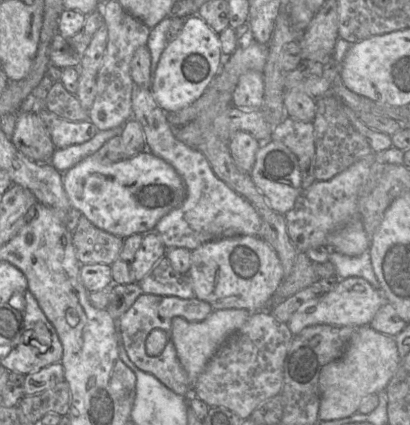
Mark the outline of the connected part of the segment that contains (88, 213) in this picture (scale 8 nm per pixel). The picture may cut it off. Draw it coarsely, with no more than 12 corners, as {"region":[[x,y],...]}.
{"region":[[148,150],[64,172],[74,210],[123,240],[154,231],[185,185]]}

